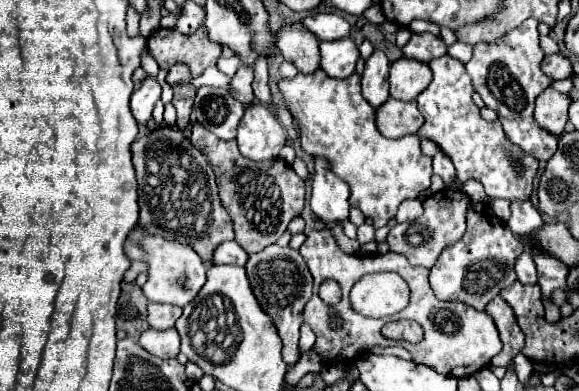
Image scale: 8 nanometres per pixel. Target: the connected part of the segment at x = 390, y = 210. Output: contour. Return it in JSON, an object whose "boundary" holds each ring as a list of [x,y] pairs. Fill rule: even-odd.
{"boundary":[[[321,69],[311,75],[299,73],[295,79],[279,81],[279,91],[299,123],[301,147],[317,157],[331,161],[333,171],[351,187],[351,205],[371,217],[375,227],[383,227],[397,215],[401,201],[415,199],[429,187],[431,157],[423,155],[417,135],[387,139],[375,127],[375,109],[361,95],[361,77],[355,73],[345,81],[327,77]],[[315,103],[321,105],[321,119],[315,119]]]}

